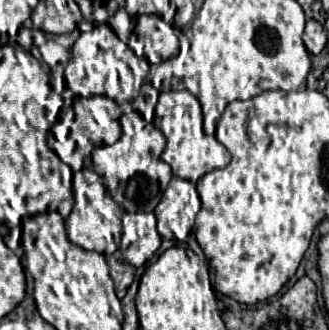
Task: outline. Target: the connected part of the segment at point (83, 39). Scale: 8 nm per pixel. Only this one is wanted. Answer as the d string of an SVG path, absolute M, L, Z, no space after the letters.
M102 23L102 25L96 25L92 31L88 33L82 33L78 37L78 41L74 43L72 51L70 51L70 63L64 71L64 77L66 77L66 87L76 95L76 97L90 97L90 95L106 95L110 99L116 99L122 95L122 85L120 85L120 73L112 73L108 69L114 67L114 63L108 63L108 61L114 61L110 59L110 53L114 51L116 43L120 43L120 39L114 35L114 31L110 29L110 25Z

